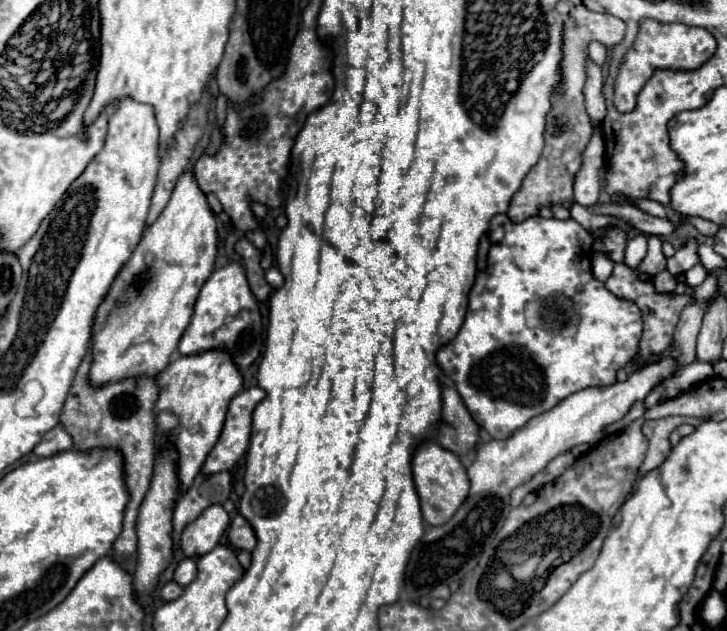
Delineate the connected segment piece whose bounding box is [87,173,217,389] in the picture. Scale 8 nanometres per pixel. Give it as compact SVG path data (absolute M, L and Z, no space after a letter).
M183 173L173 189L167 207L157 217L157 221L145 229L143 239L139 241L131 259L121 267L109 293L97 307L89 349L93 355L91 369L87 375L89 385L99 389L107 383L117 383L123 379L139 379L139 377L153 379L159 371L163 371L169 365L169 359L177 349L183 331L191 323L193 305L197 301L199 289L205 283L205 279L213 273L215 255L217 255L215 215L207 205L205 193L197 187L193 173Z

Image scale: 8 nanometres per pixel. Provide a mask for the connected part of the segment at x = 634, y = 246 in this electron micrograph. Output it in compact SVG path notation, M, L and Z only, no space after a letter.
M637 235L637 237L629 239L629 243L627 243L625 263L629 267L637 267L643 261L645 253L647 253L647 239L645 239L645 235Z

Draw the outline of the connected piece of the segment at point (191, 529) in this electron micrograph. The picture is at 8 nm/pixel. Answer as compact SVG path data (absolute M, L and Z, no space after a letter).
M221 505L207 507L181 535L181 549L187 557L197 559L219 545L225 529L229 527L229 513Z

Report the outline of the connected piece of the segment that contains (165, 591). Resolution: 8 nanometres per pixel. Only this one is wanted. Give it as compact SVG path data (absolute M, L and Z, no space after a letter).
M169 581L169 583L163 585L163 589L161 589L161 597L163 597L165 601L173 601L173 599L177 599L181 593L183 593L183 587L177 585L175 581Z

